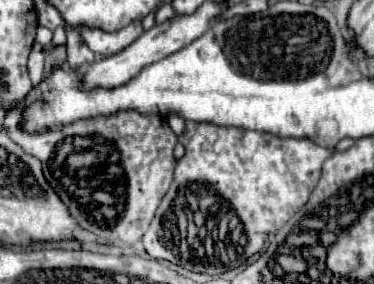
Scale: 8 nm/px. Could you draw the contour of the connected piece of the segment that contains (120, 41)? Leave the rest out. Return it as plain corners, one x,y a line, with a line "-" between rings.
131,22
129,26
117,30
117,32
105,32
99,28
85,28
79,26
79,34
83,36
85,44
101,58
111,56
121,52
123,48
127,48
133,40
137,40
143,34
143,26
141,22

